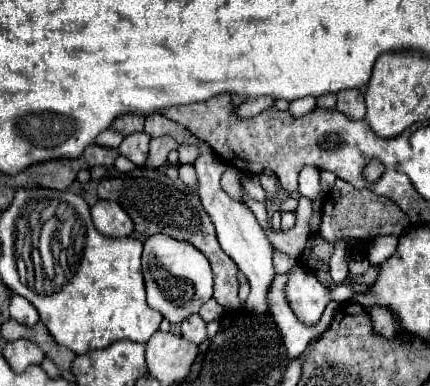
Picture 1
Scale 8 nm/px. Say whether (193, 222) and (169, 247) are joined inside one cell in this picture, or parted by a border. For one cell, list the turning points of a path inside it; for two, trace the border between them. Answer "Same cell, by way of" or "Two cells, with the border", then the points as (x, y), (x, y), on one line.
Two cells, with the border (147, 237), (154, 236), (155, 234), (167, 234), (167, 236), (190, 242), (195, 248), (203, 252), (209, 259), (214, 276), (213, 297)

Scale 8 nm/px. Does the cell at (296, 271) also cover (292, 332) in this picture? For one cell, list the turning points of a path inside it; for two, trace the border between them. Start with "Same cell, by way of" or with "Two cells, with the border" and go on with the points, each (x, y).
Two cells, with the border (286, 274), (284, 293), (287, 302), (295, 316), (303, 324), (308, 324), (309, 326), (317, 325), (322, 318), (326, 306), (334, 299), (339, 300)

